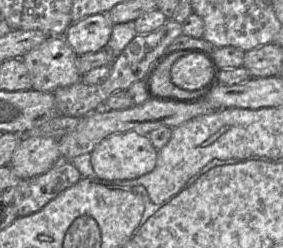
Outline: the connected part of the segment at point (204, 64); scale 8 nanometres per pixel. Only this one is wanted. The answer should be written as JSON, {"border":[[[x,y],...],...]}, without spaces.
{"border":[[[182,50],[182,57],[179,57],[170,70],[170,79],[174,85],[181,89],[195,91],[209,81],[212,75],[212,68],[202,50]]]}

